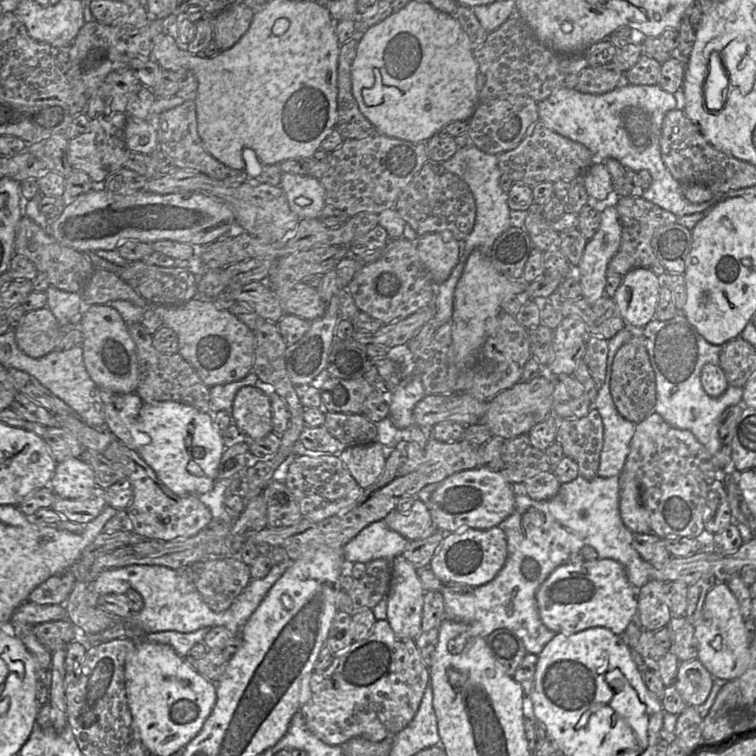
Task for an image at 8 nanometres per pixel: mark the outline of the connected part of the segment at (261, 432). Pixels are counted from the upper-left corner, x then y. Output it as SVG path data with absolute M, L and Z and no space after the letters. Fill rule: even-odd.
M257 386L238 390L231 408L232 422L248 439L258 440L272 431L272 412L268 396Z

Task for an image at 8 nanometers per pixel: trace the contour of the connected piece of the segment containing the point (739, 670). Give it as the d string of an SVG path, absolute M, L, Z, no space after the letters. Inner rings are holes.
M718 582L706 595L701 619L695 626L698 659L714 678L726 681L739 679L751 660L745 621L739 603L726 582Z

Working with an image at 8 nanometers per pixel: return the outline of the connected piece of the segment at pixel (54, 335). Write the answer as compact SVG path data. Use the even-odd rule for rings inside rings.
M47 307L25 312L14 332L19 349L32 358L53 351L61 338L61 326Z

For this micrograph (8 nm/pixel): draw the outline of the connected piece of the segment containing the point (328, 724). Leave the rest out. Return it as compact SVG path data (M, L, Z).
M387 619L376 620L365 639L353 641L346 650L334 655L326 670L313 672L309 681L310 698L300 711L307 728L326 744L343 745L355 737L380 742L390 735L397 735L411 722L429 684L429 668L423 662L415 640L398 637Z

